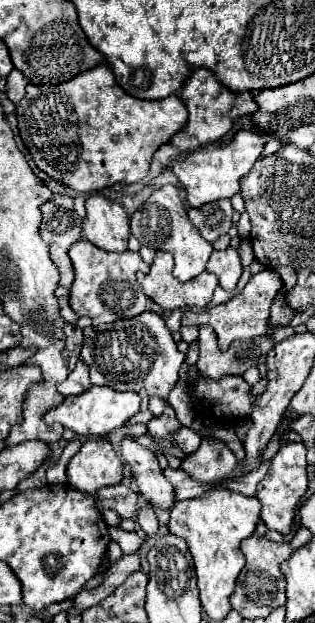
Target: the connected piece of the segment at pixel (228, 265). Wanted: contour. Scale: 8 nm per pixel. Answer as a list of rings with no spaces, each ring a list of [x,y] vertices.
[[[228,247],[224,251],[212,251],[206,271],[214,273],[220,279],[222,289],[232,291],[240,279],[240,273],[242,273],[238,251],[234,247]]]

